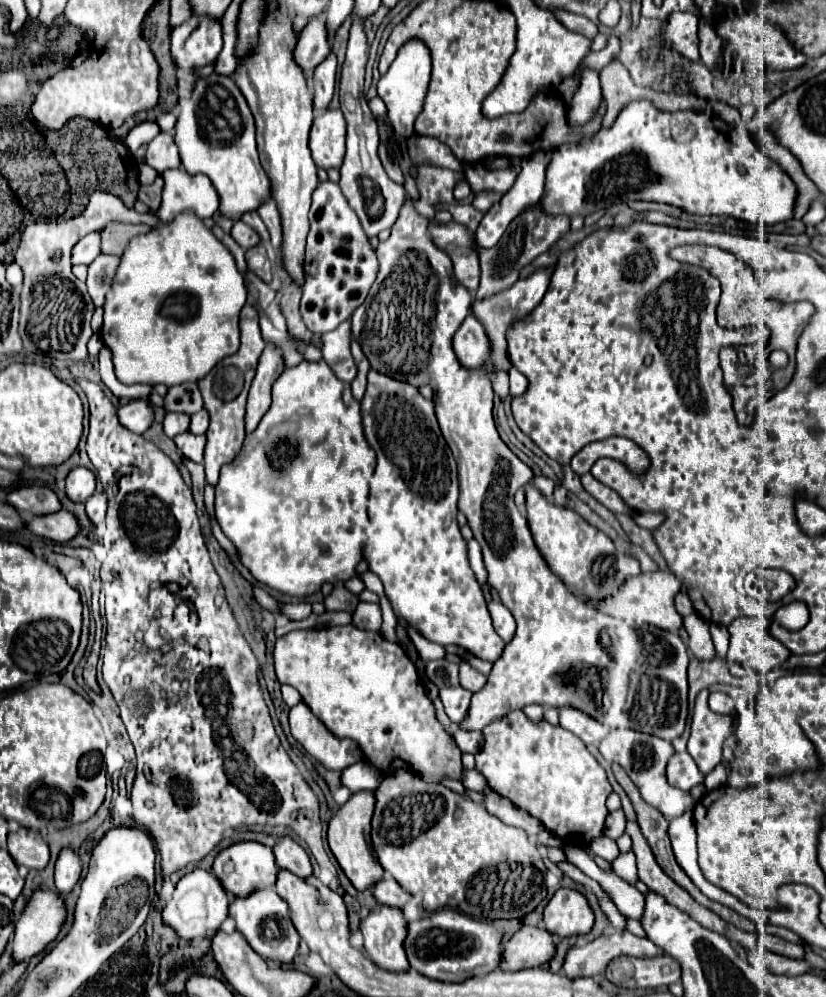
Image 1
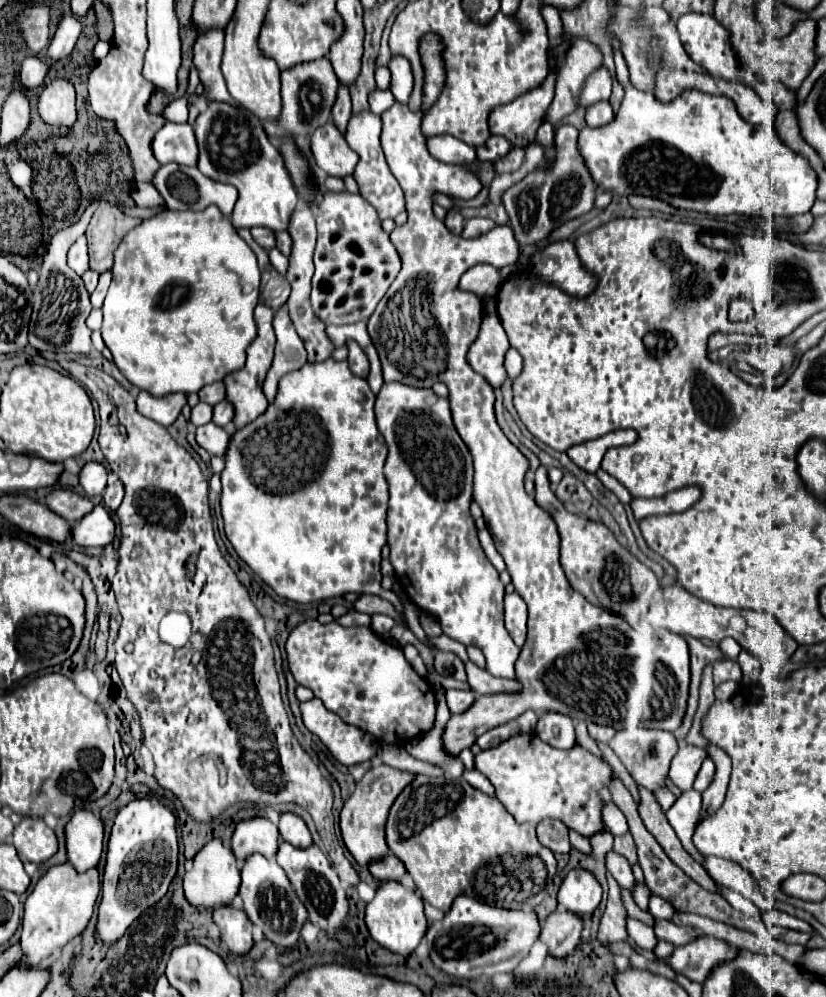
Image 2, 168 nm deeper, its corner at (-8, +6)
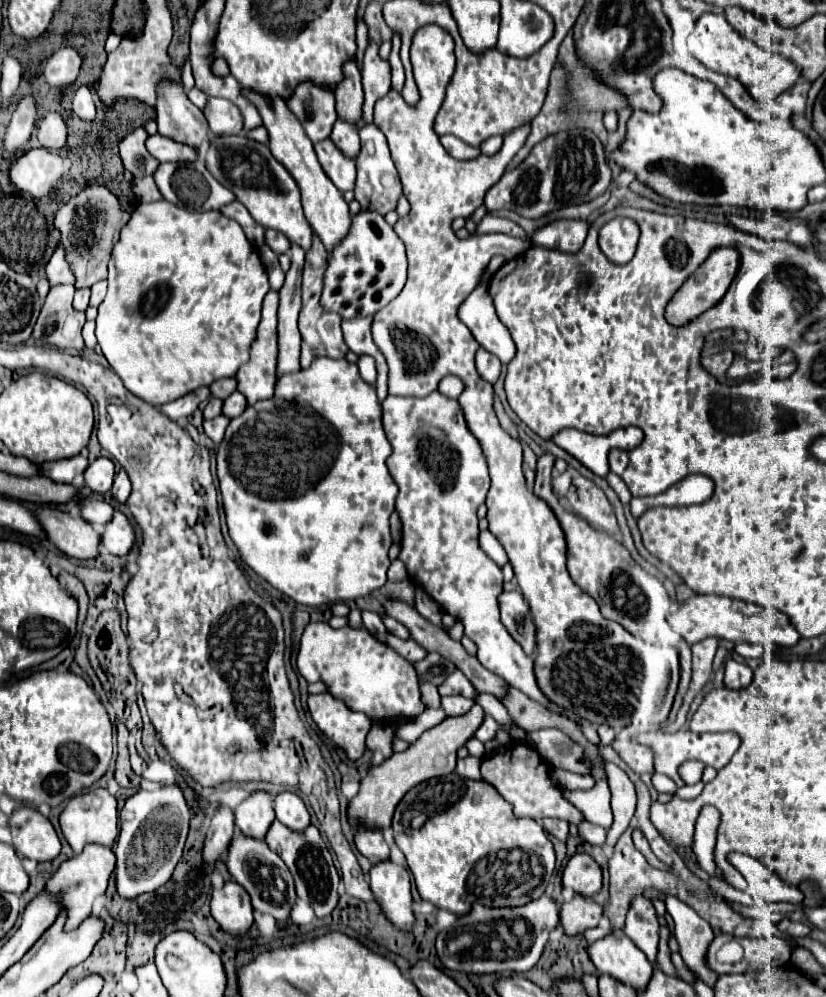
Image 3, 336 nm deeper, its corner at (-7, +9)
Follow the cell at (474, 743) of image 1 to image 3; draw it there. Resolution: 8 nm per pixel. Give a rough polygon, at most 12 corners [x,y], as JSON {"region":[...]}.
{"region":[[484,715],[474,737],[486,743],[498,729],[506,729],[490,715]]}

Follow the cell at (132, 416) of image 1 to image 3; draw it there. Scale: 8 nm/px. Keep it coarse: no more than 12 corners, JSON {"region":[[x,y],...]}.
{"region":[[200,387],[158,409],[172,421],[186,419],[210,399],[210,387]]}

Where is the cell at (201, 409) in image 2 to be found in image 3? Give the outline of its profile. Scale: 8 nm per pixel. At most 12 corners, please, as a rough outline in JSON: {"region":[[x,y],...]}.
{"region":[[212,397],[204,409],[204,419],[222,413],[222,399]]}

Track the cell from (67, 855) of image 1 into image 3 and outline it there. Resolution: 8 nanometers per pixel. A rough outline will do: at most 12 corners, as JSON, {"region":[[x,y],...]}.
{"region":[[114,795],[70,797],[60,829],[74,853],[118,837]]}

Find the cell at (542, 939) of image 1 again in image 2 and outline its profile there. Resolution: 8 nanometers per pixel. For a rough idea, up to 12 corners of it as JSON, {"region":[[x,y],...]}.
{"region":[[557,910],[539,940],[553,958],[569,956],[581,940],[581,918]]}

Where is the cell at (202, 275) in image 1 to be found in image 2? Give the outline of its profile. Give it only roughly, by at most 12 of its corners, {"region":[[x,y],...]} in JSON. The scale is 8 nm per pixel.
{"region":[[219,208],[115,250],[101,336],[153,396],[243,368],[257,258]]}

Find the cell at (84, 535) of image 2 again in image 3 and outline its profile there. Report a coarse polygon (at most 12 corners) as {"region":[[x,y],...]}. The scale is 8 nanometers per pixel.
{"region":[[124,513],[102,533],[102,547],[124,557],[136,545],[136,531]]}

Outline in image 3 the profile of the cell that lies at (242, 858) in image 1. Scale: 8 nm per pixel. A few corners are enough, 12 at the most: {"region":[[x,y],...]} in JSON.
{"region":[[268,791],[236,807],[236,829],[264,837],[274,821]]}

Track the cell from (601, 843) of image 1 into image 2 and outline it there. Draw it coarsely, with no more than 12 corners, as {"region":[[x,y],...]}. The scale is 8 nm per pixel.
{"region":[[609,850],[605,866],[623,888],[635,882],[629,860]]}

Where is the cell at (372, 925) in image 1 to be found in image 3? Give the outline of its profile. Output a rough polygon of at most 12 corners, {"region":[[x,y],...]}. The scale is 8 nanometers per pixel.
{"region":[[390,859],[370,889],[394,927],[414,925],[410,875]]}

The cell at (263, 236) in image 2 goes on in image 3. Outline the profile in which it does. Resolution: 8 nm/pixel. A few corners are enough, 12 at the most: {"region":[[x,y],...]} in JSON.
{"region":[[266,229],[266,243],[278,255],[290,249],[286,235]]}

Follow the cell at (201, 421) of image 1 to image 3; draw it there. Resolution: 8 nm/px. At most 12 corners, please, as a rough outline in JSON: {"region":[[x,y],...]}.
{"region":[[232,393],[224,401],[222,413],[228,419],[238,417],[246,409],[246,397]]}

